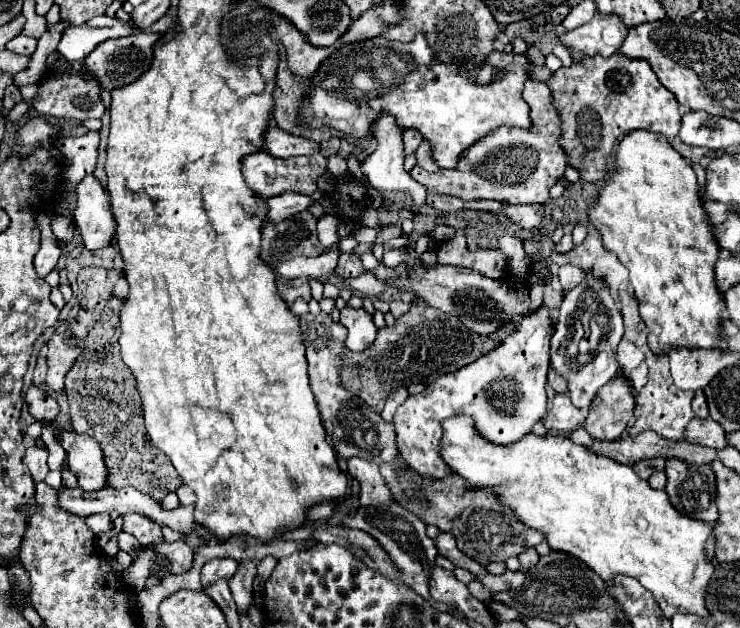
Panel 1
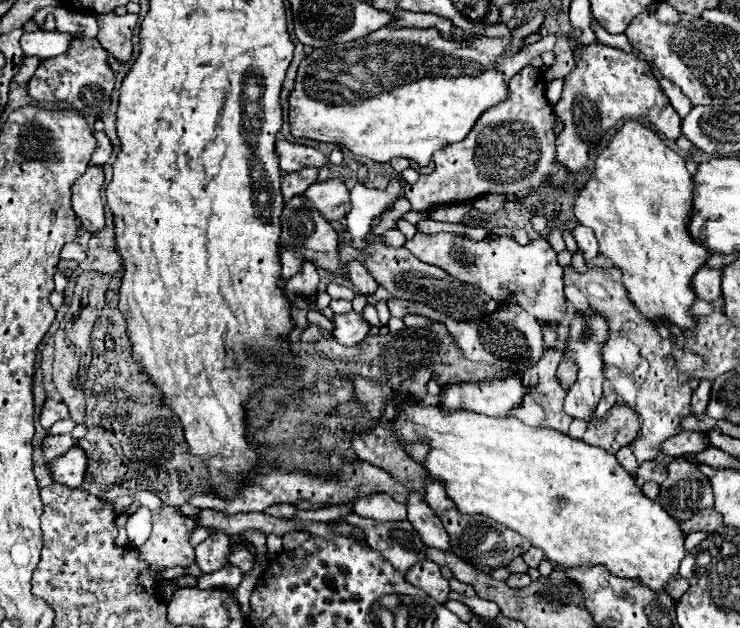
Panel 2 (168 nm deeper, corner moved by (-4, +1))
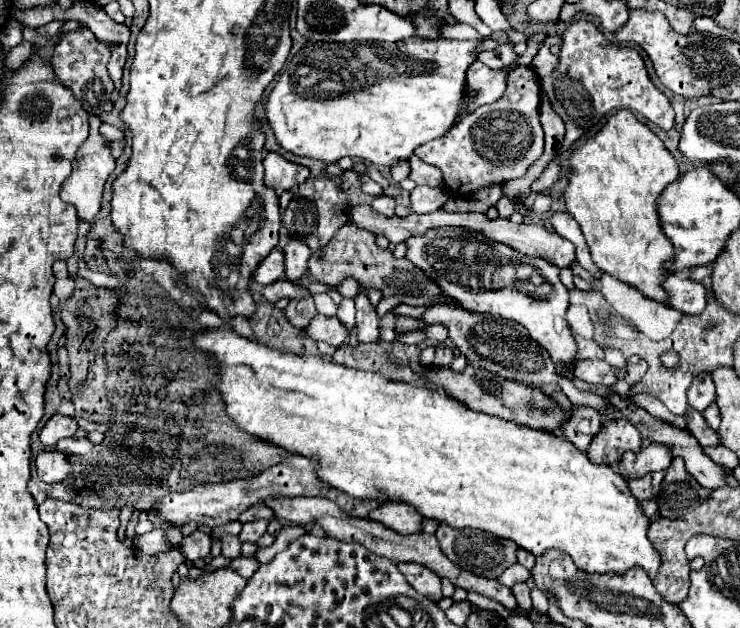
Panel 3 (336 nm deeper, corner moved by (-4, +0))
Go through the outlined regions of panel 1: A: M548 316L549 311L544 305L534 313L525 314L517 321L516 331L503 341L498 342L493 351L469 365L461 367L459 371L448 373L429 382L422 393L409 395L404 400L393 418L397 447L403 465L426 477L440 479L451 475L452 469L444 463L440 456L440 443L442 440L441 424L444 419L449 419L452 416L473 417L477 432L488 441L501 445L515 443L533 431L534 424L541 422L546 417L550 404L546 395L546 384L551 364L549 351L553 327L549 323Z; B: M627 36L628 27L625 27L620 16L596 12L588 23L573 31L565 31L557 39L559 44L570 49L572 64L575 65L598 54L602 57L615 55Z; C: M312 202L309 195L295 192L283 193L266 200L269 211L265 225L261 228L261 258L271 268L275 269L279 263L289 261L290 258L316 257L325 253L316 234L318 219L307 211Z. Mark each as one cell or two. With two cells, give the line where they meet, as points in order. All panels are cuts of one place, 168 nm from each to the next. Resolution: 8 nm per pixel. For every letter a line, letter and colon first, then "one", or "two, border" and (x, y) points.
A: one
B: one
C: two, border (306, 210), (291, 214), (278, 222), (266, 221)

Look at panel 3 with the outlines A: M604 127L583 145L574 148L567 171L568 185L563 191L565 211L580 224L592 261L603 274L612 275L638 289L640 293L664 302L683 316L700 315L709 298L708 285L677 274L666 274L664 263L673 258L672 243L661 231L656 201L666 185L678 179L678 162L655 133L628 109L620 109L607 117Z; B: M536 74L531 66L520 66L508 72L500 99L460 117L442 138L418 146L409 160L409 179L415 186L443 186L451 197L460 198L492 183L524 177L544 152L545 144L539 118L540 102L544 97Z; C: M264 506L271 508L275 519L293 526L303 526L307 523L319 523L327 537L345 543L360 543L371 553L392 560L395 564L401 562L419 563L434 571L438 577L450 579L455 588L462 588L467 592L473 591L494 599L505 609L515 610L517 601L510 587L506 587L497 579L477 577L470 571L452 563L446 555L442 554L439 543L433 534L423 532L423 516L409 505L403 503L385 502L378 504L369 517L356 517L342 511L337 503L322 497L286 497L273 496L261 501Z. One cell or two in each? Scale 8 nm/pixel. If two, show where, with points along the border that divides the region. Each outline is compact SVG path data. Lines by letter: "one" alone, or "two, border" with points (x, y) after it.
A: two, border (668, 275), (660, 284), (665, 296), (663, 301)
B: two, border (413, 155), (415, 154), (424, 161), (434, 164), (441, 171), (444, 186)
C: two, border (368, 517), (381, 522), (401, 534), (422, 532)

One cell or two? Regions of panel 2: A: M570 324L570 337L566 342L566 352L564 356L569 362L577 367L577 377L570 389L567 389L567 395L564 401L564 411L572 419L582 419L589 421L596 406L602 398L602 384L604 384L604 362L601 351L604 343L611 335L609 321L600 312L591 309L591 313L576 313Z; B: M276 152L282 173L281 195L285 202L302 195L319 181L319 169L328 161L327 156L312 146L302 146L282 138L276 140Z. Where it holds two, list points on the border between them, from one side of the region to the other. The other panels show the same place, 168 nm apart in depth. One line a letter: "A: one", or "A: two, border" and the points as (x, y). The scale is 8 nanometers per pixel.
A: one
B: two, border (318, 169), (312, 165), (306, 165), (294, 171), (283, 173)

